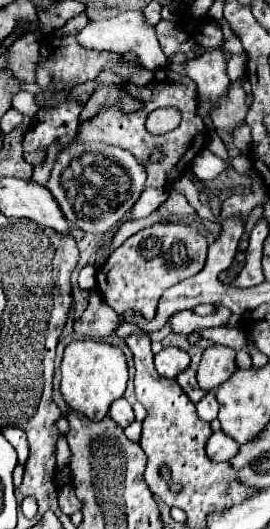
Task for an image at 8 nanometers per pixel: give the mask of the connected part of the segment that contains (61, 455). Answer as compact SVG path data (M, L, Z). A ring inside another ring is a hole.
M60 434L58 442L56 442L56 462L58 462L58 468L64 468L70 462L70 448L68 448L64 434Z

